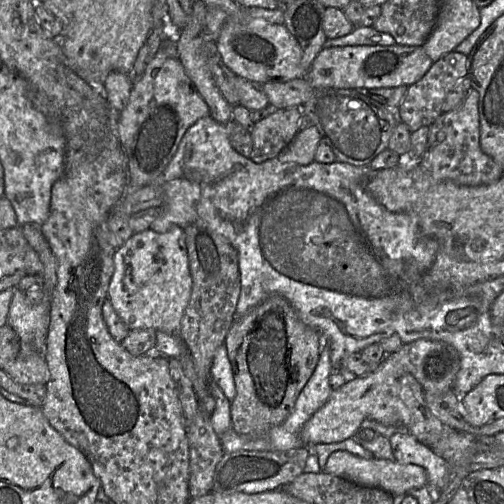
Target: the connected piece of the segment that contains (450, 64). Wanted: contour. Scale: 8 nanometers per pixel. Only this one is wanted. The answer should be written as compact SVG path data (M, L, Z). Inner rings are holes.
M449 52L433 62L427 73L416 83L408 86L407 93L395 111L399 121L405 123L410 132L423 126L430 127L443 113L442 106L450 91L467 76L468 56L459 52Z

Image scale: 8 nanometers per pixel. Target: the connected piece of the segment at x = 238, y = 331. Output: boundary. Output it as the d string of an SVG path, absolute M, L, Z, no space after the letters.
M275 294L250 309L245 315L236 318L224 343L232 366L236 389L230 407L232 429L249 438L263 437L291 414L301 390L315 370L324 339L317 330L300 320L284 297Z

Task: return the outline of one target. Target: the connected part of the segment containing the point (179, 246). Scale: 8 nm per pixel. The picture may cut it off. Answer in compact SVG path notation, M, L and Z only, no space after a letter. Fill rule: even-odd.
M173 226L166 233L152 229L134 233L114 255L114 273L108 299L132 330L154 330L180 337L181 321L192 291L184 229Z

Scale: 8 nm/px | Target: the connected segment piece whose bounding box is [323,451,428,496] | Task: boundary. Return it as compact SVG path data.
M346 451L331 454L323 471L361 486L383 489L393 496L406 495L428 484L427 473L422 467L385 459L364 459Z

